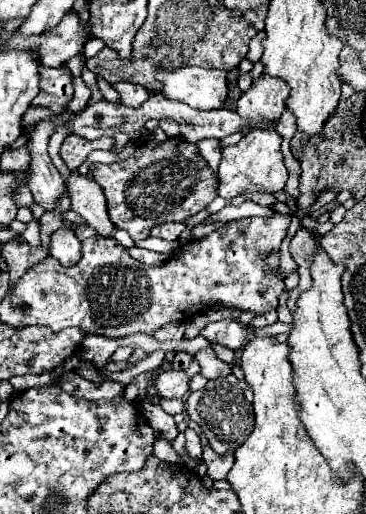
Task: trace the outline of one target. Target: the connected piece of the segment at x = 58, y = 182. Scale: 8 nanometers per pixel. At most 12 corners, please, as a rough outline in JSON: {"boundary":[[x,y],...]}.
{"boundary":[[40,121],[28,135],[28,187],[34,199],[54,209],[64,179],[48,155],[56,125]]}

